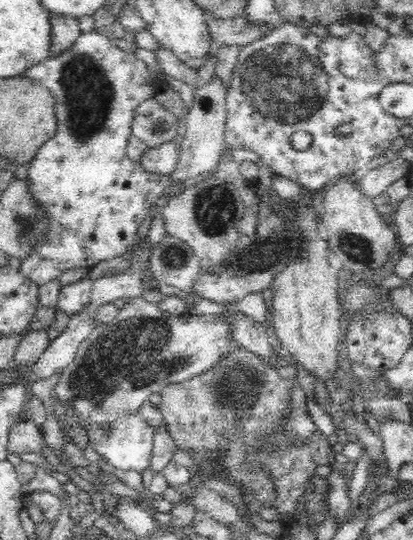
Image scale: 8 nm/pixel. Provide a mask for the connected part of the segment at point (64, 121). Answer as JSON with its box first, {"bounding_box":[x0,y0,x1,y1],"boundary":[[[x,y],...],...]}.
{"bounding_box":[20,30,168,286],"boundary":[[[92,30],[89,33],[83,33],[80,38],[75,42],[75,45],[67,50],[64,50],[59,56],[49,57],[47,60],[40,62],[29,68],[27,72],[24,72],[22,76],[31,77],[37,79],[53,90],[55,98],[57,99],[57,112],[59,119],[59,128],[57,129],[56,136],[49,139],[37,152],[37,156],[30,161],[30,167],[27,174],[27,179],[31,181],[31,189],[35,193],[35,199],[41,201],[41,205],[49,211],[51,214],[51,228],[49,228],[50,234],[45,239],[40,239],[40,248],[37,253],[34,253],[28,260],[21,262],[20,272],[27,276],[30,280],[33,280],[37,285],[43,286],[47,284],[49,280],[55,280],[59,278],[67,270],[73,270],[75,268],[84,268],[91,270],[99,262],[105,262],[105,260],[111,260],[116,256],[124,256],[130,246],[133,246],[136,241],[137,229],[141,226],[141,222],[150,210],[156,209],[161,203],[161,194],[168,185],[166,176],[151,172],[143,169],[141,164],[133,162],[127,156],[127,146],[129,144],[129,136],[132,136],[133,132],[133,120],[137,116],[137,109],[145,100],[151,100],[157,96],[157,92],[163,92],[163,88],[166,88],[167,81],[161,80],[157,74],[153,74],[147,64],[137,58],[133,52],[126,51],[119,46],[115,46],[111,43],[109,38],[105,35],[98,33],[96,30]]]}

